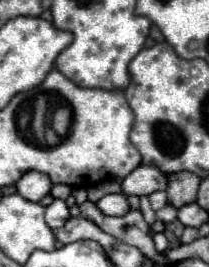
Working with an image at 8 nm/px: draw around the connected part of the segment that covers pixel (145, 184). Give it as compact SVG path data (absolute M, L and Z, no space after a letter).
M139 165L133 173L123 179L123 191L127 195L151 195L155 191L167 189L167 173L157 165Z

